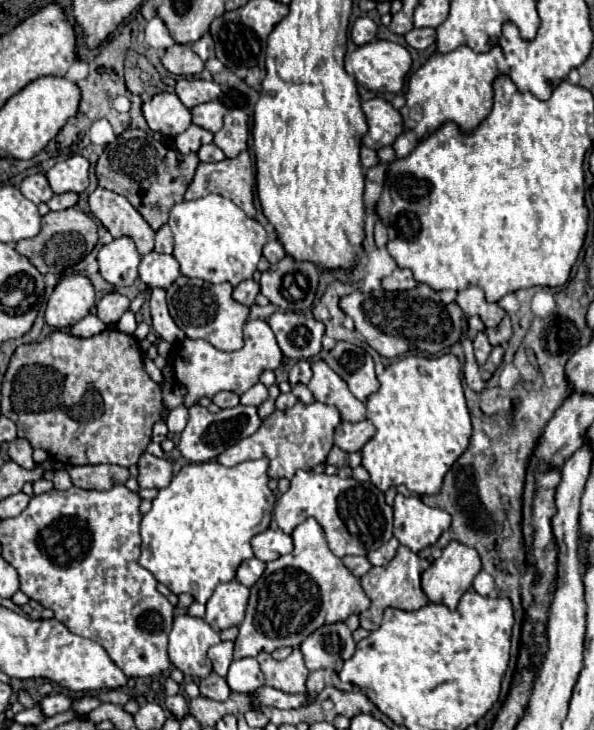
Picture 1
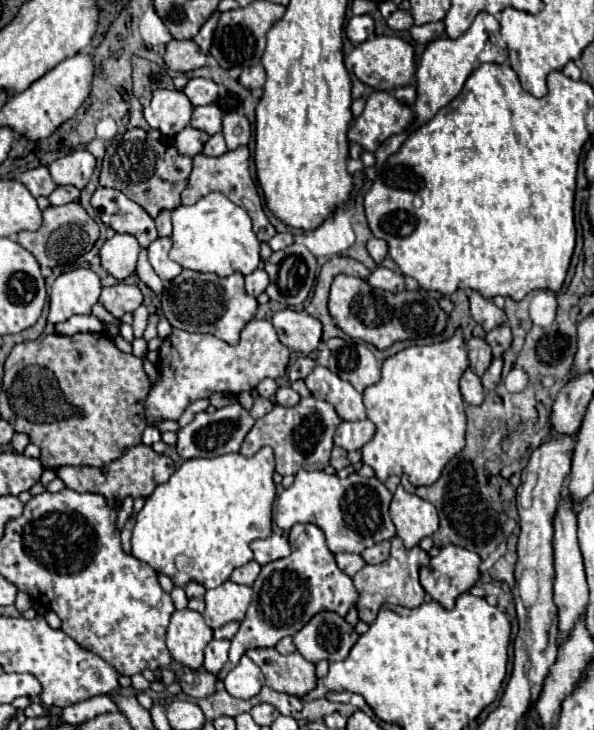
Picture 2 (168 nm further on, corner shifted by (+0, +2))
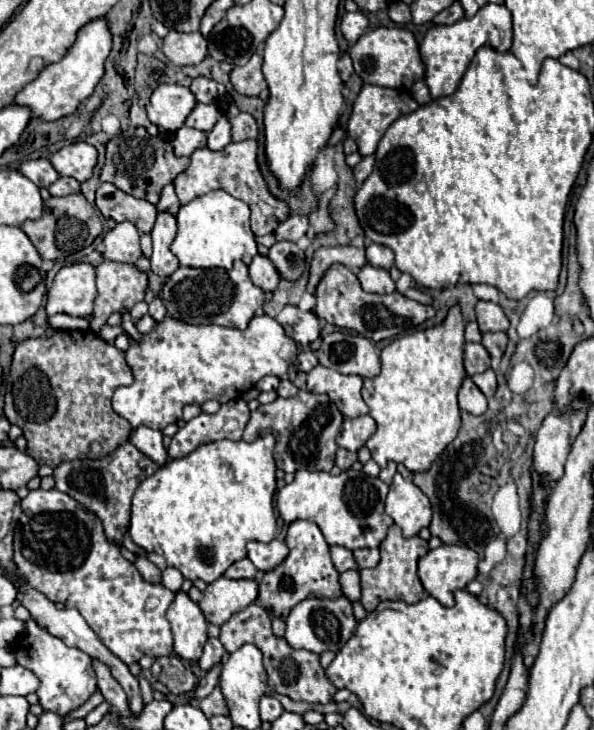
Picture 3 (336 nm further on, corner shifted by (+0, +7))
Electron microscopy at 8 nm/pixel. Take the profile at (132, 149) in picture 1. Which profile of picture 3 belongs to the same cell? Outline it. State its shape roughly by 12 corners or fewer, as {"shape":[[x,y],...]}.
{"shape":[[117,135],[101,181],[159,201],[189,167],[161,137]]}

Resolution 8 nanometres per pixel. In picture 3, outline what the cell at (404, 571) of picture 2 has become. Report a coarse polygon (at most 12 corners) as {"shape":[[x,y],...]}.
{"shape":[[391,525],[381,561],[361,571],[361,603],[417,603],[425,589],[417,561],[429,551],[419,535]]}

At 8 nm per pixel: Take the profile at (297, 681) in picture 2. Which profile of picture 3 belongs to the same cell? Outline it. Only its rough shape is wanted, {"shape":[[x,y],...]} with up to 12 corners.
{"shape":[[257,603],[221,625],[229,653],[259,647],[269,687],[293,701],[329,703],[335,685],[319,655],[275,637]]}

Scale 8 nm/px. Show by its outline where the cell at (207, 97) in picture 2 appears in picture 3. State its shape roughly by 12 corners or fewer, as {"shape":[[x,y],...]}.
{"shape":[[197,77],[191,91],[201,103],[217,97],[217,83]]}

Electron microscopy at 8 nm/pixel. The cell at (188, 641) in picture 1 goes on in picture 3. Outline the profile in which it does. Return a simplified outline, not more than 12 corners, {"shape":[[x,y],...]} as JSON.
{"shape":[[187,593],[167,609],[175,653],[197,661],[207,621]]}

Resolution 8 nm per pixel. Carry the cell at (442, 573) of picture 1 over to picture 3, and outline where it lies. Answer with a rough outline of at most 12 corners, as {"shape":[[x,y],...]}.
{"shape":[[441,545],[419,559],[425,591],[443,607],[477,575],[479,555]]}

